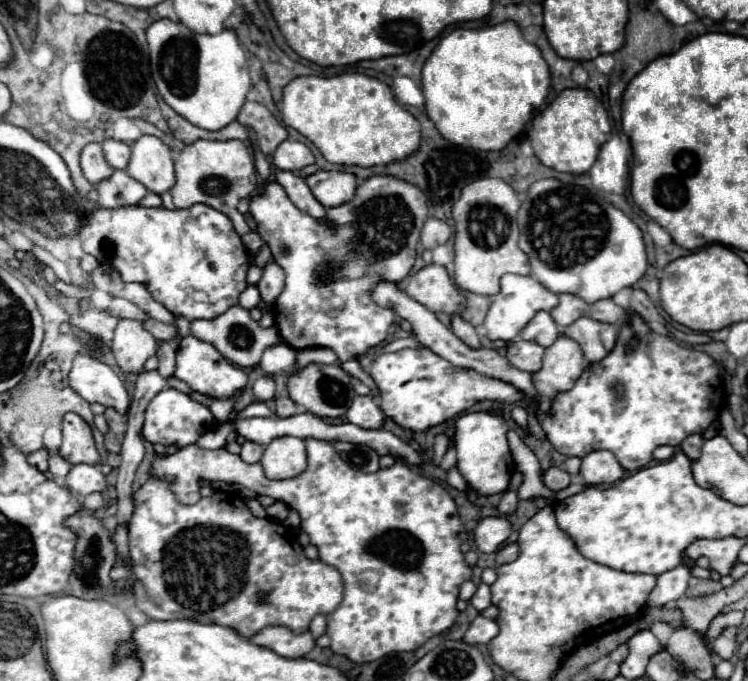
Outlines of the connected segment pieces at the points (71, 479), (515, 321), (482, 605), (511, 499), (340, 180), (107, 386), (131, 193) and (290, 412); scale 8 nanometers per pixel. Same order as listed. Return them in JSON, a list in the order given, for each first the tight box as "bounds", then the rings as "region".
[{"bounds":[64,464,108,496],"region":[[[76,464],[76,466],[72,466],[72,470],[64,478],[64,484],[72,492],[82,494],[82,496],[88,496],[92,492],[102,492],[108,486],[106,476],[102,474],[98,464],[96,466],[90,466],[90,464]]]},{"bounds":[484,274,558,340],"region":[[[504,274],[500,280],[500,294],[492,298],[492,306],[488,310],[488,316],[484,320],[484,326],[488,330],[490,340],[514,340],[522,328],[532,320],[532,316],[540,310],[550,312],[558,304],[558,294],[546,290],[540,282],[536,282],[532,276],[518,276],[518,274]]]},{"bounds":[470,584,492,612],"region":[[[480,584],[474,598],[470,600],[470,604],[478,610],[478,612],[484,612],[490,604],[492,604],[492,594],[490,594],[490,586],[488,584]]]},{"bounds":[498,490,518,514],"region":[[[506,490],[502,494],[502,500],[498,504],[498,510],[502,514],[512,514],[516,510],[516,506],[518,506],[518,494],[516,494],[516,490]]]},{"bounds":[306,172,356,208],"region":[[[316,172],[306,178],[308,188],[324,204],[324,208],[330,206],[340,206],[348,200],[352,200],[354,190],[356,190],[356,176],[348,172]]]},{"bounds":[70,352,130,414],"region":[[[82,352],[74,358],[70,386],[90,404],[98,402],[106,408],[114,408],[120,414],[126,414],[130,408],[130,396],[124,388],[124,382],[108,364],[90,352]]]},{"bounds":[98,172,148,208],"region":[[[116,172],[98,184],[100,206],[104,208],[122,208],[130,204],[138,204],[148,190],[138,180],[132,180],[126,172]]]},{"bounds":[276,396,304,418],"region":[[[282,396],[276,400],[276,414],[280,418],[288,418],[288,416],[294,416],[298,412],[304,412],[304,408],[300,408],[298,404],[294,404],[288,396]]]}]

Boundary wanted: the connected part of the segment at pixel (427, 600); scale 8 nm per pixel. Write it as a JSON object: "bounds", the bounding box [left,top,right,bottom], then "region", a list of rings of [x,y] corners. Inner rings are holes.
{"bounds":[150,438,472,662],"region":[[[308,438],[306,450],[308,468],[300,476],[288,480],[268,480],[260,464],[246,464],[260,462],[264,452],[264,446],[248,440],[242,444],[240,456],[230,454],[226,448],[204,450],[196,444],[184,446],[172,456],[156,454],[152,460],[150,476],[168,482],[180,504],[196,504],[202,498],[200,488],[204,482],[222,480],[228,484],[242,484],[260,496],[282,500],[294,508],[302,518],[302,530],[318,548],[320,560],[338,568],[342,574],[344,598],[340,606],[328,614],[328,636],[332,640],[330,648],[336,654],[344,654],[354,662],[374,662],[392,652],[412,652],[432,636],[446,632],[458,618],[456,602],[460,584],[472,578],[472,566],[466,564],[460,550],[460,544],[466,542],[468,534],[450,494],[438,482],[414,474],[404,462],[396,462],[394,466],[380,468],[372,474],[364,474],[350,468],[336,454],[330,442]]]}

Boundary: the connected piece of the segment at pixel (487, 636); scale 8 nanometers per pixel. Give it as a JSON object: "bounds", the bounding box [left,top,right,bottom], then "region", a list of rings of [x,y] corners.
{"bounds":[464,614,500,644],"region":[[[478,614],[478,616],[472,620],[470,628],[466,630],[464,640],[466,640],[468,644],[488,644],[498,632],[500,632],[500,628],[498,628],[496,620]]]}

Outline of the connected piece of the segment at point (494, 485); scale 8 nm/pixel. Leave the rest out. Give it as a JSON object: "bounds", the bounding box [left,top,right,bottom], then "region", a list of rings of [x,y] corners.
{"bounds":[454,412,514,496],"region":[[[466,412],[456,418],[454,424],[454,444],[458,452],[458,470],[466,478],[468,486],[482,496],[500,494],[508,488],[510,476],[514,470],[514,460],[506,440],[508,424],[488,412]]]}

